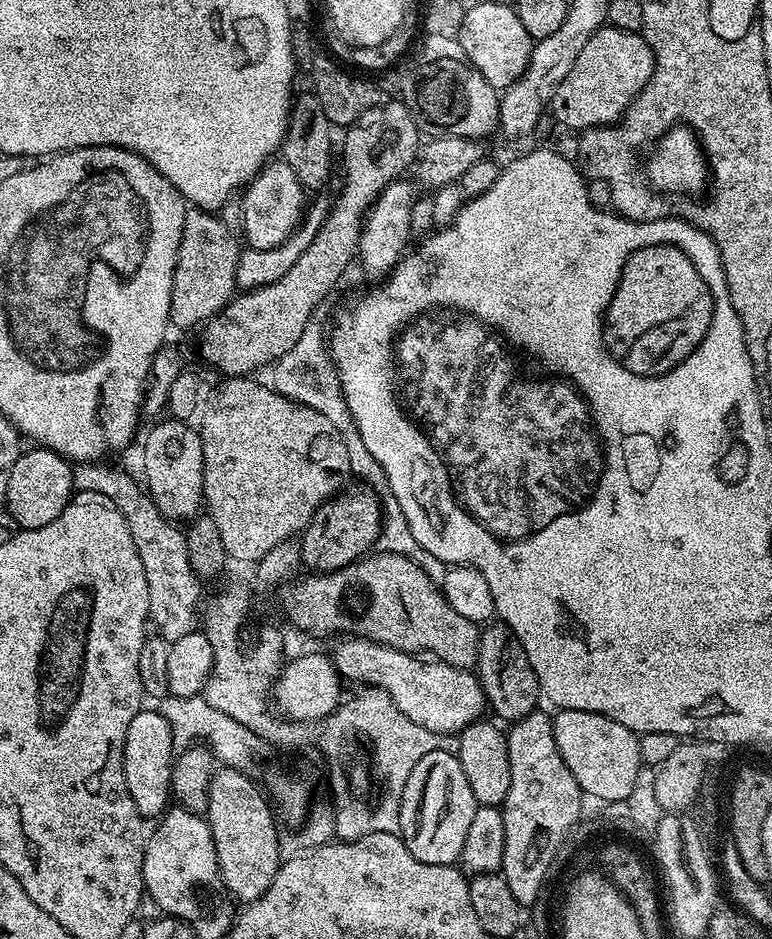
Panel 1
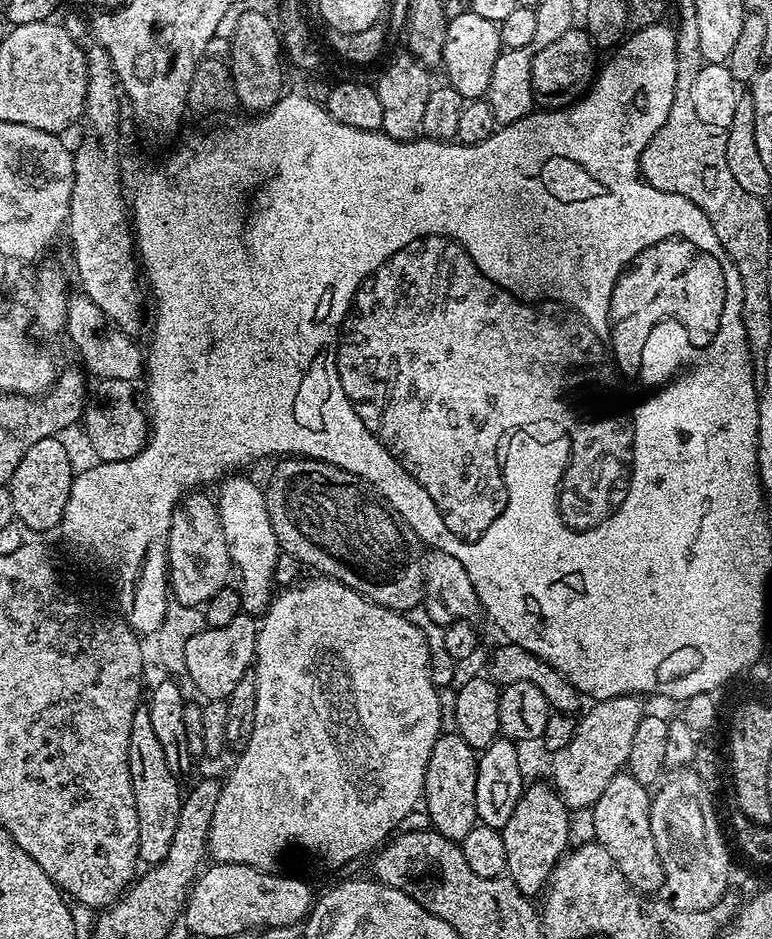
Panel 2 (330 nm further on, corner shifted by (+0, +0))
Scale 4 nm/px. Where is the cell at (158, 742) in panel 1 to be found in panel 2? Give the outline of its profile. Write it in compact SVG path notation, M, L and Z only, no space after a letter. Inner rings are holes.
M147 707L137 708L134 726L130 726L130 778L134 786L134 806L138 810L138 854L145 865L160 864L170 854L170 842L174 842L174 830L178 830L178 814L182 803L181 781L170 770L166 754L162 754L162 742L154 735Z

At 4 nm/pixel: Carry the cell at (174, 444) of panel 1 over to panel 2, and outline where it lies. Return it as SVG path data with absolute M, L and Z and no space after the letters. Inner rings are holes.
M192 490L176 508L168 535L168 583L175 603L200 608L219 591L229 587L234 576L226 534L222 530L220 510L215 499Z

